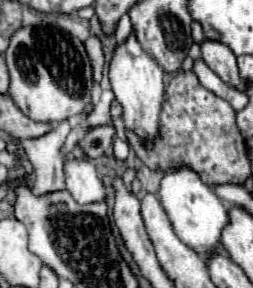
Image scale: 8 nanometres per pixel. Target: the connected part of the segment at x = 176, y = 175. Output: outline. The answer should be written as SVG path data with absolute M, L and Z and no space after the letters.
M178 166L174 170L168 170L160 180L158 196L174 226L174 232L182 242L186 242L200 256L216 250L216 246L220 244L220 232L228 224L226 206L216 196L216 192L200 180L200 176L192 168Z

